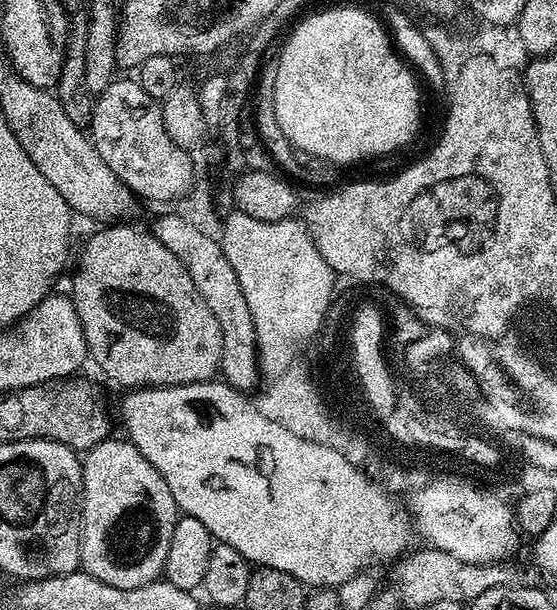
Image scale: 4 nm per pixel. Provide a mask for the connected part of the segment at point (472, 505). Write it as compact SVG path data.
M454 481L438 482L429 489L421 489L413 498L415 514L418 515L422 530L419 533L432 547L439 551L449 553L457 557L457 561L469 561L470 563L501 563L510 560L511 554L519 547L521 532L516 524L514 512L500 506L495 499L484 498L483 495L475 494L471 487L462 487Z

